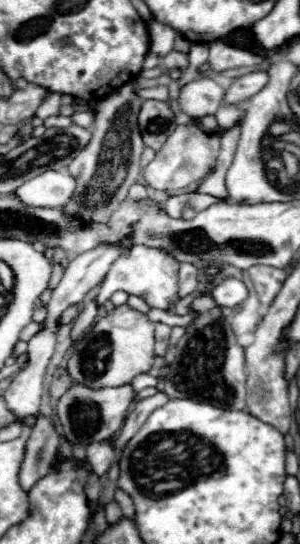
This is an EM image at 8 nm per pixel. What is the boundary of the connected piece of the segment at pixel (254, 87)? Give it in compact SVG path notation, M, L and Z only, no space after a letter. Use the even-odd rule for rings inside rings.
M256 70L256 72L250 72L246 76L240 76L226 90L226 100L230 104L240 104L240 102L252 98L254 94L258 94L266 86L266 82L268 82L268 74L264 70Z

